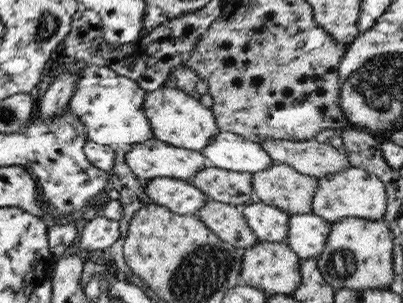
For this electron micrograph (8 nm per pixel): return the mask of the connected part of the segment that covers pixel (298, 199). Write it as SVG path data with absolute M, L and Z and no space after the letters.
M274 162L269 169L253 173L254 195L258 201L282 208L290 215L312 213L319 182L294 167Z

